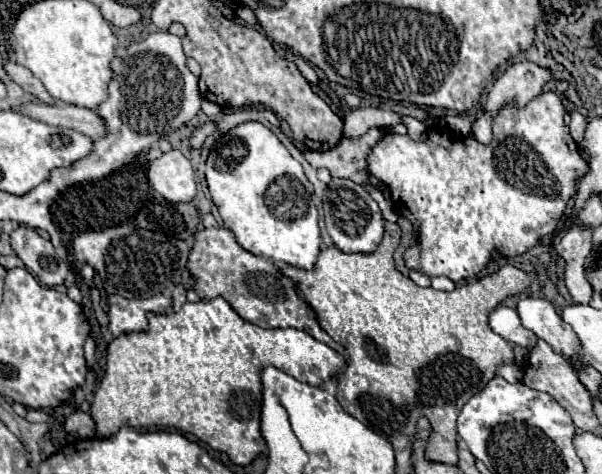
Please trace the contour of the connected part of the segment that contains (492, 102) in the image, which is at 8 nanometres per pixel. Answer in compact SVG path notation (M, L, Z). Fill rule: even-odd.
M518 62L512 64L492 86L484 104L484 116L474 122L472 130L476 138L484 144L490 142L492 130L490 122L502 104L526 106L532 98L536 98L546 82L554 80L554 72L542 68L534 62Z

